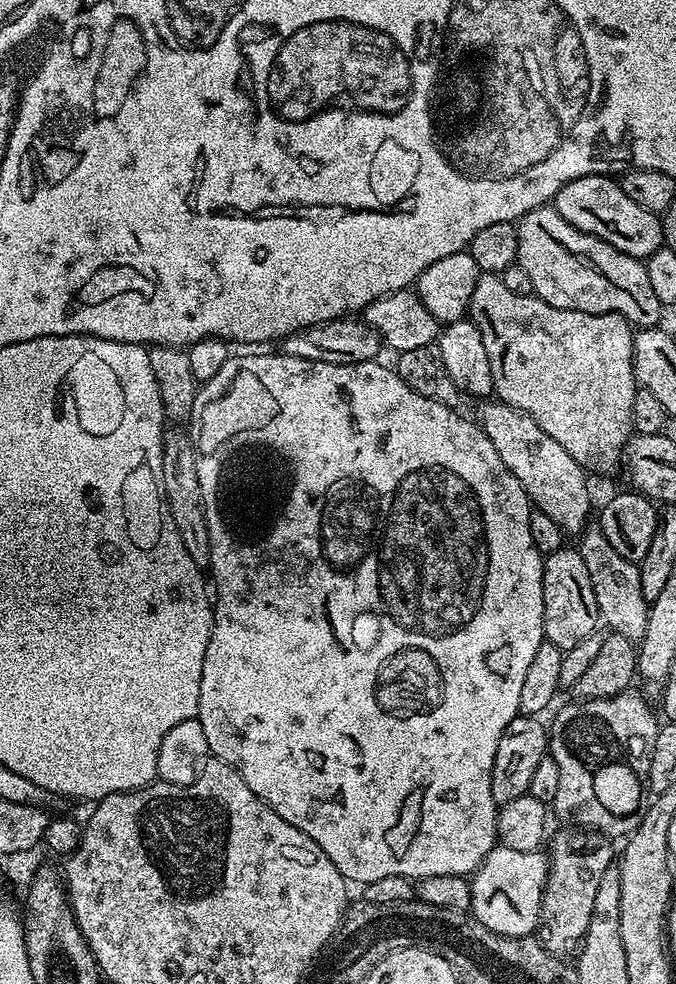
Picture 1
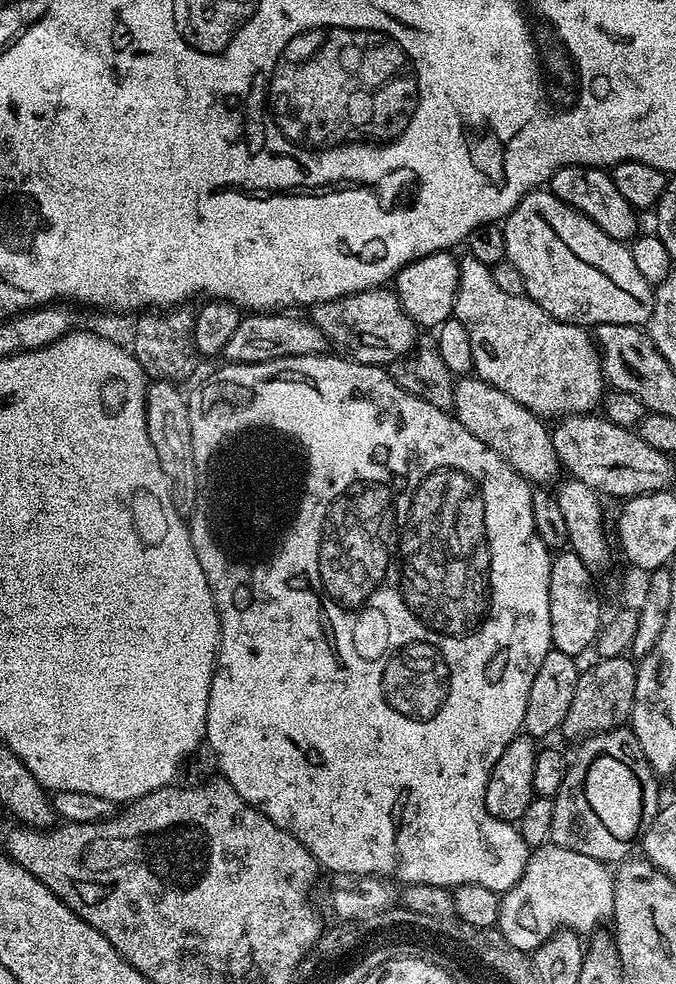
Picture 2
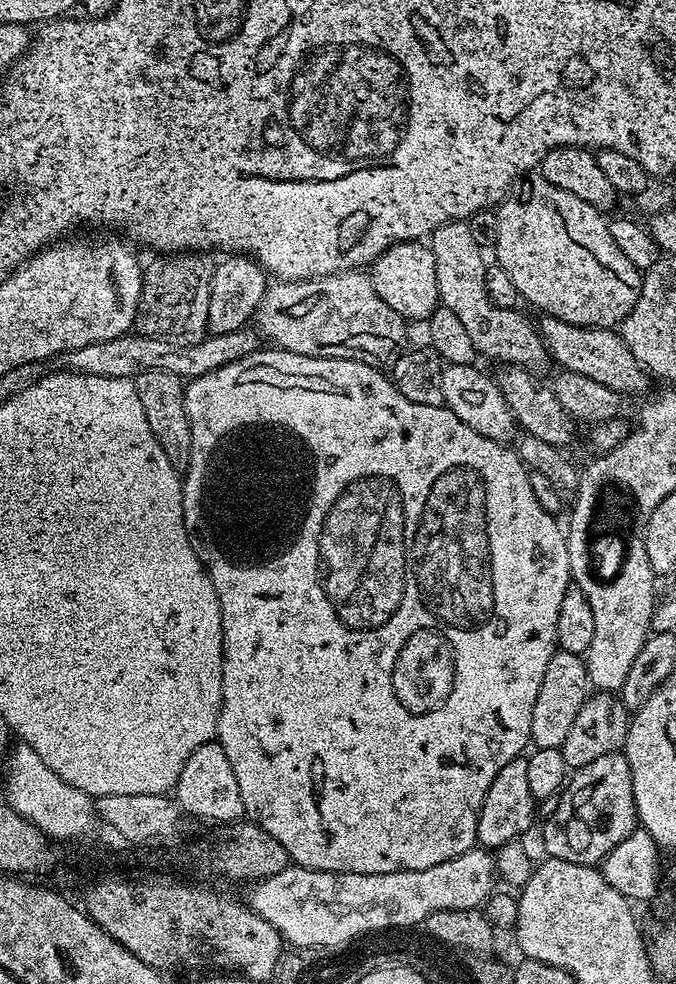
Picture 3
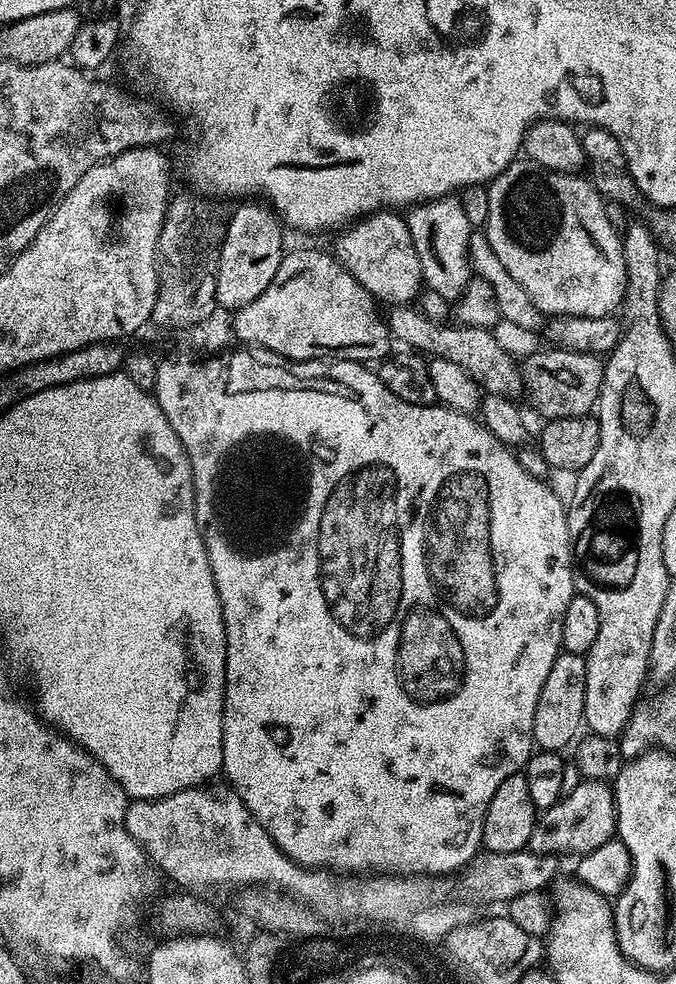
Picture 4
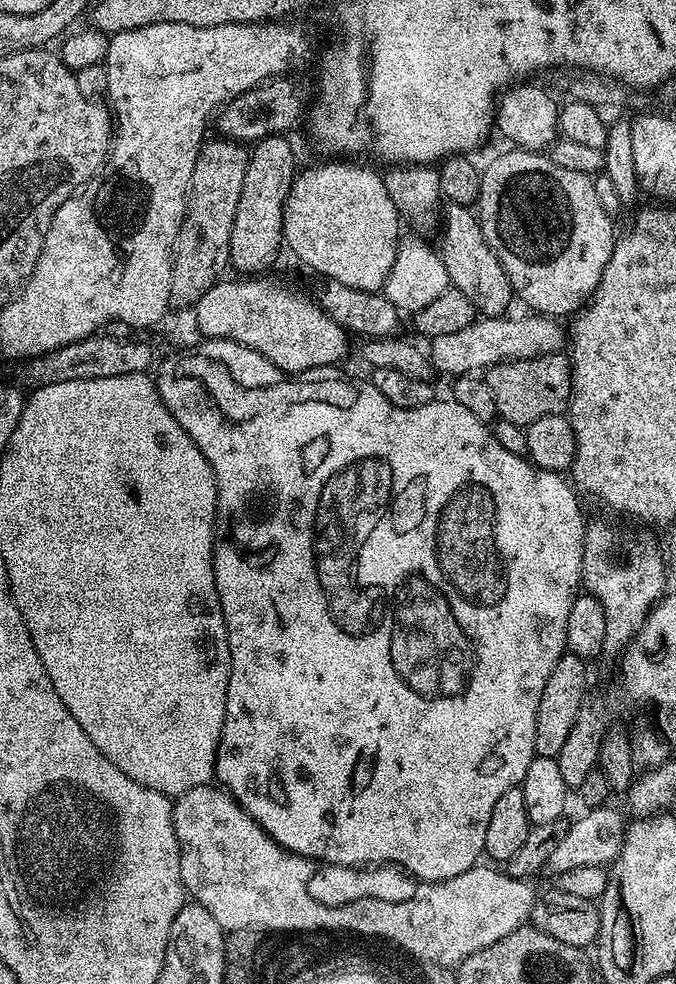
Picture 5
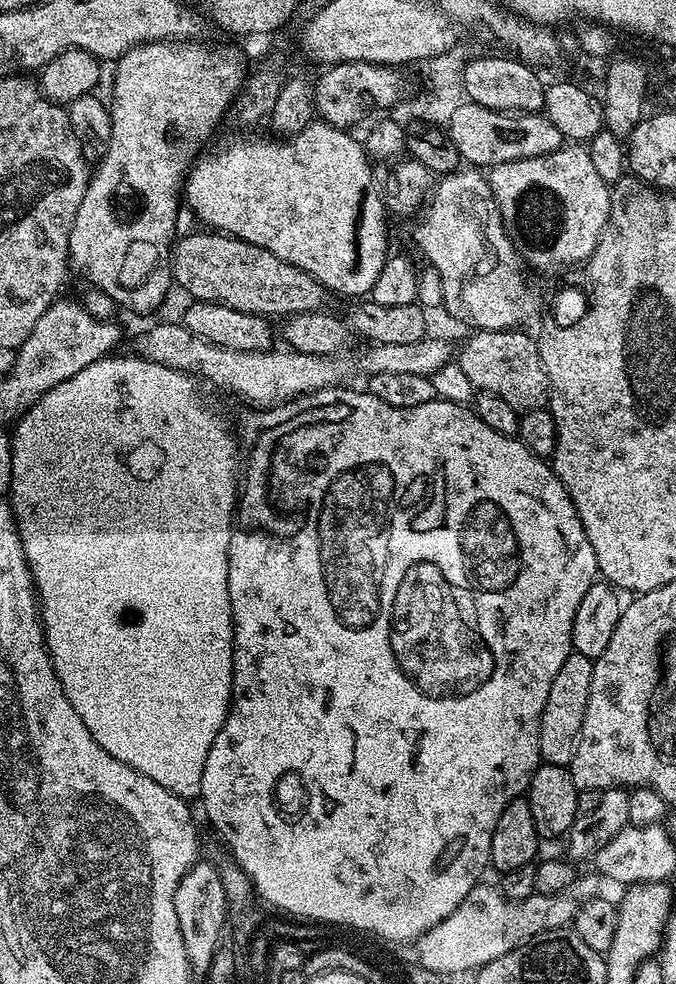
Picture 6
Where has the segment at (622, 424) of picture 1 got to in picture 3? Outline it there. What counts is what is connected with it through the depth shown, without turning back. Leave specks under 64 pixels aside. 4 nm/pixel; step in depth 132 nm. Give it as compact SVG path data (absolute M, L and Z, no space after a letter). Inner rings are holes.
M449 222L437 228L430 236L430 247L434 254L436 281L440 291L440 304L454 310L470 334L477 353L481 357L501 360L504 366L528 366L546 360L546 347L537 325L532 324L516 308L503 308L488 296L486 263L481 249L472 240L470 226L466 222ZM432 240L432 241L431 241Z

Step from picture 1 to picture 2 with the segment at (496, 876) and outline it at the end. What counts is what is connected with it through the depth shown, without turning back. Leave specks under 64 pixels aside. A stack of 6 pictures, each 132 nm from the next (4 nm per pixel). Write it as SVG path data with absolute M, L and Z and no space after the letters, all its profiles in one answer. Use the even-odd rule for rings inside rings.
M551 842L540 845L529 855L522 878L518 878L509 892L500 896L498 931L506 938L506 942L510 942L510 946L525 954L532 953L558 931L571 930L577 934L594 931L604 919L607 921L611 917L614 910L615 886L613 873L610 868L608 872L608 868L605 861L578 854L578 850L566 850Z

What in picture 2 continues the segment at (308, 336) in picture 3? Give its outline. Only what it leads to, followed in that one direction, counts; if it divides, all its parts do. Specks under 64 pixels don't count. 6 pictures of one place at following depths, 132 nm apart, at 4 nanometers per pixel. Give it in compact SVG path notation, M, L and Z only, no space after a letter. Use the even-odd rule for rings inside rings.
M384 286L317 304L311 312L310 319L322 330L325 341L341 344L343 351L359 364L387 366L406 354L418 339L418 325L406 314L395 291Z

